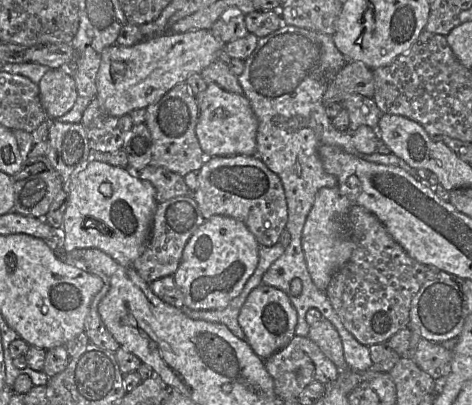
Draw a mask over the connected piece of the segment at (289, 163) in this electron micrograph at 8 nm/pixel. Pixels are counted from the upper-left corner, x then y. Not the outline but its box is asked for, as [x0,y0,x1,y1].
[237,24,419,372]

